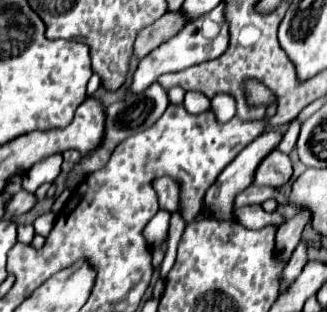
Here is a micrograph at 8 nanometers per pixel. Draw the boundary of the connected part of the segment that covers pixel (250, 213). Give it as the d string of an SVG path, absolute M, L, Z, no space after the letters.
M249 205L249 207L241 207L233 213L233 217L249 229L263 229L263 225L281 225L285 219L281 215L271 215L265 213L259 205Z

